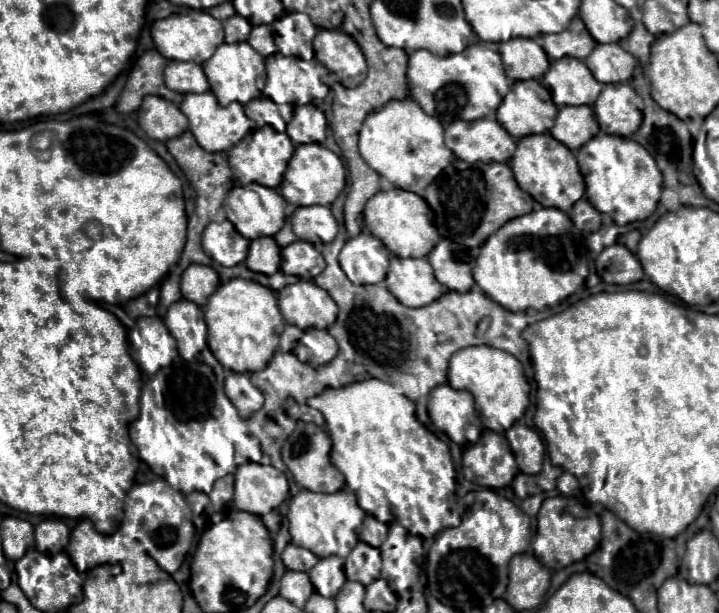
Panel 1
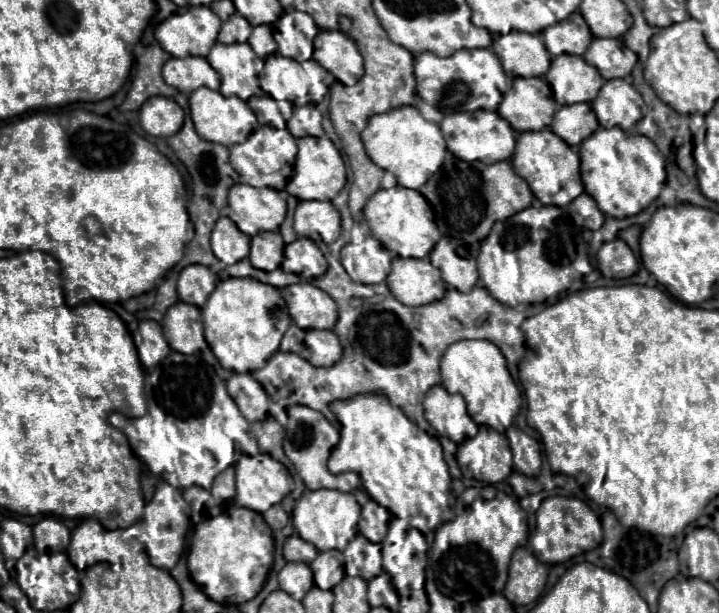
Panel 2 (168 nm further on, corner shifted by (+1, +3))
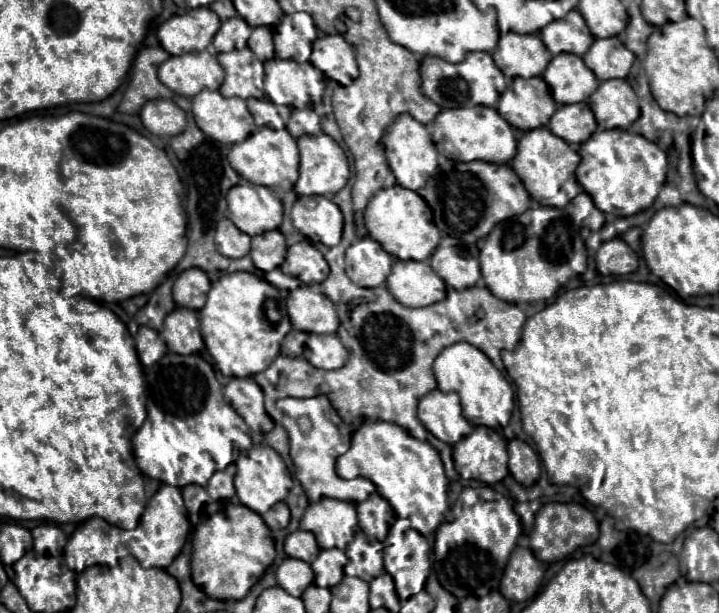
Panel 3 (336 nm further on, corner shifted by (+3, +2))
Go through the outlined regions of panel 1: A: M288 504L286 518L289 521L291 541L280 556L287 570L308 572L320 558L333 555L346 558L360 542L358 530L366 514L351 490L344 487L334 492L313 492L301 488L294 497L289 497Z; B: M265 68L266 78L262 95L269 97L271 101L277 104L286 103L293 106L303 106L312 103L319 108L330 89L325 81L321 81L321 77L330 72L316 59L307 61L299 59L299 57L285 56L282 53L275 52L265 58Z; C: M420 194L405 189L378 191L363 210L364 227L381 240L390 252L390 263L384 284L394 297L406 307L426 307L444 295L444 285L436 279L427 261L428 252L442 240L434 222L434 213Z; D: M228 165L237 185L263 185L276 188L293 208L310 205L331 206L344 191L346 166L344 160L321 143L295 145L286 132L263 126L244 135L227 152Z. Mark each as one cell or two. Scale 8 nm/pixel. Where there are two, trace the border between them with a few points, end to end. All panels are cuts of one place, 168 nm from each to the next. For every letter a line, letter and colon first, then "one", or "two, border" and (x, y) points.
A: two, border (290, 542), (307, 548), (319, 558)
B: one
C: two, border (391, 255), (408, 257), (425, 258)
D: two, border (295, 145), (286, 167), (277, 189)

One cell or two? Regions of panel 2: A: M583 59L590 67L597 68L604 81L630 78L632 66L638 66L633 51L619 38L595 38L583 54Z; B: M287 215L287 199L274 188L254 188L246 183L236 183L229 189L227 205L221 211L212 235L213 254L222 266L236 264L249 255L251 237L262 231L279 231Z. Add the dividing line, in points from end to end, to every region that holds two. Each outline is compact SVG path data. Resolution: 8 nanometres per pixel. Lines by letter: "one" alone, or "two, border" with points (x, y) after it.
A: one
B: two, border (221, 215), (224, 214), (228, 217), (250, 237)

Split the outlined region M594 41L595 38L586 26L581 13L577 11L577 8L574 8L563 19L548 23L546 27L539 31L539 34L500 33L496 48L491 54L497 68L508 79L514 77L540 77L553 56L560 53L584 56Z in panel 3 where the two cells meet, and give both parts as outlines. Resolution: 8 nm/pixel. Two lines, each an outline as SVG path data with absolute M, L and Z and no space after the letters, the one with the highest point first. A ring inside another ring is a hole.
M577 8L566 14L563 19L548 23L539 34L552 56L560 53L584 56L595 41Z
M509 32L499 34L496 48L491 52L495 65L508 79L514 77L540 77L553 59L552 53L541 41L540 34L520 34Z

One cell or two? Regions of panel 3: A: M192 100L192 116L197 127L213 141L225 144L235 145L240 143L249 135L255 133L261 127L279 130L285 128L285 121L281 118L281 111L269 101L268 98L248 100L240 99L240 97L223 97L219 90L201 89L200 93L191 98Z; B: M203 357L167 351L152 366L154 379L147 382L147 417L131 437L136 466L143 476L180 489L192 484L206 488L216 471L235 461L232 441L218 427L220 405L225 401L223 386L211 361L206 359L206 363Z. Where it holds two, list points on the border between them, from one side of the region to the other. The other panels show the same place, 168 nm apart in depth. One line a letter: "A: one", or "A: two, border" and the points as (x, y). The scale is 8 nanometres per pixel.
A: two, border (246, 100), (247, 110), (259, 127)
B: one

